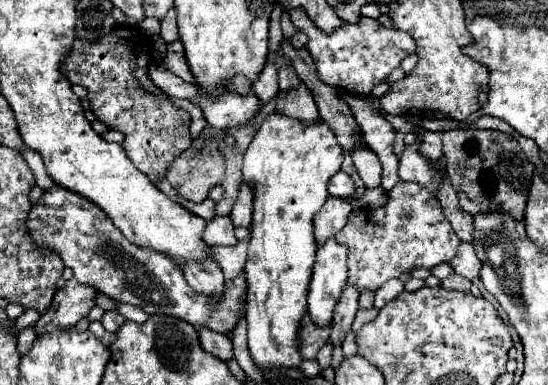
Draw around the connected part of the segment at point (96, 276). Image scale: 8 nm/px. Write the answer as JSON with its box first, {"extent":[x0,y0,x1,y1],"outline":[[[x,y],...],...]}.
{"extent":[27,187,245,335],"outline":[[[53,187],[43,193],[41,201],[33,205],[29,213],[27,227],[39,247],[49,247],[59,253],[63,263],[73,269],[77,281],[97,287],[113,301],[141,307],[149,315],[171,315],[193,327],[209,327],[223,335],[231,335],[237,323],[245,317],[245,273],[239,273],[233,281],[225,281],[223,295],[217,305],[213,305],[209,295],[201,295],[185,283],[179,267],[171,259],[127,241],[99,207],[63,187]]]}

